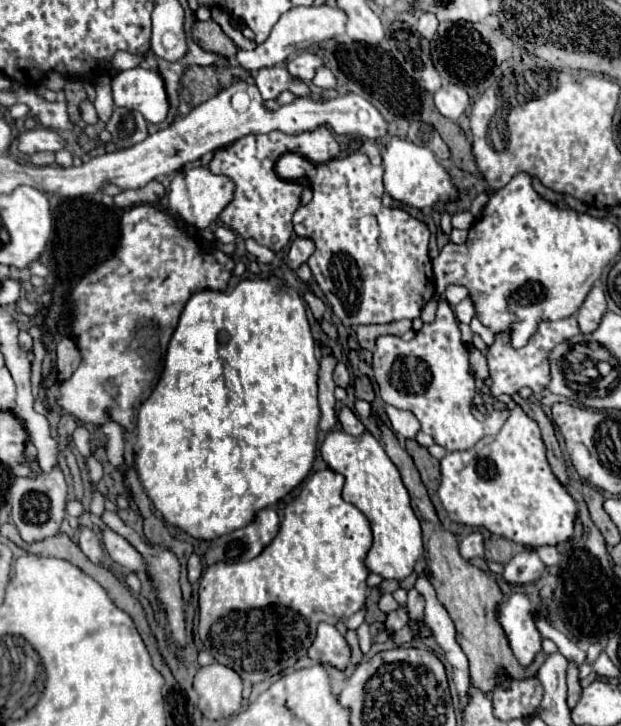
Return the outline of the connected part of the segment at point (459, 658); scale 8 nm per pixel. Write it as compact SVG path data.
M423 571L415 581L415 589L425 597L425 623L433 631L433 637L435 637L437 645L445 651L447 661L453 665L453 681L455 681L455 689L459 693L461 709L463 709L469 703L469 685L471 685L471 681L469 681L467 657L465 657L465 653L461 651L461 647L455 639L455 625L453 625L449 613L437 601L435 589L429 583L429 577L423 575Z

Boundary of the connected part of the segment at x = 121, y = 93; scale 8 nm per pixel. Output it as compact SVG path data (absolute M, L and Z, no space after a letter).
M129 69L113 77L113 101L117 107L139 111L147 123L163 123L169 113L169 99L163 77L151 69Z

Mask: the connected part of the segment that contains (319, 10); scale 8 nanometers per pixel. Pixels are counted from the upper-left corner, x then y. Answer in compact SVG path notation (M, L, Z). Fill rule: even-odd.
M329 5L293 7L279 19L279 23L273 27L269 39L263 45L257 45L253 51L239 49L235 59L239 61L241 67L245 67L249 71L259 71L261 67L283 65L293 55L293 51L309 49L309 45L315 45L315 43L321 43L321 41L327 41L327 39L333 39L333 37L345 33L345 23L347 23L347 15L337 7L329 7Z

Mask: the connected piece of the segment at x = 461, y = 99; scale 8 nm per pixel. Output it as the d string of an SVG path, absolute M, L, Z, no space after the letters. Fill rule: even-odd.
M445 85L435 93L435 105L443 117L457 121L469 105L469 95L459 85Z

